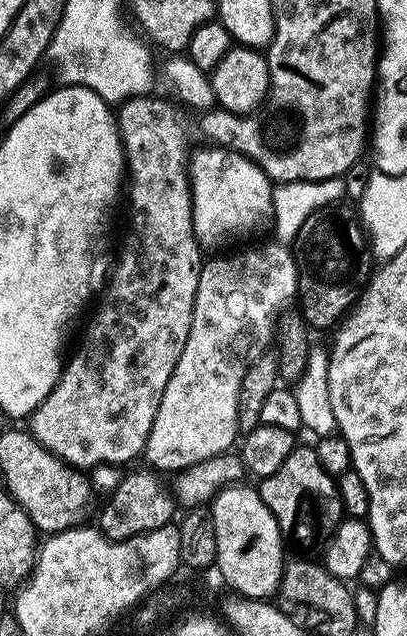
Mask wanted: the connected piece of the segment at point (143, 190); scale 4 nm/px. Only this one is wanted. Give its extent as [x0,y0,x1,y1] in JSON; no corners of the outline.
[29,93,205,469]

